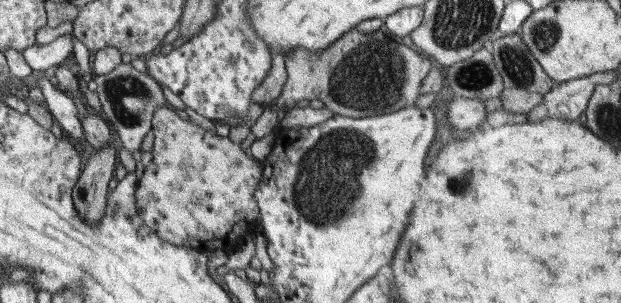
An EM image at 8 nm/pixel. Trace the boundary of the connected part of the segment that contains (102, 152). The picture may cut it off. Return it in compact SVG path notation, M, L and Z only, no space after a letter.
M109 142L107 147L97 149L97 154L89 154L87 167L83 170L82 179L73 189L73 200L79 216L89 224L105 216L107 209L107 185L117 166L117 145Z

